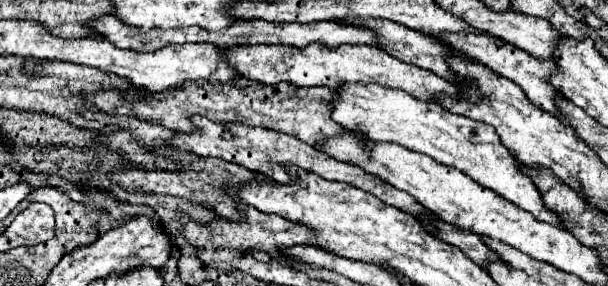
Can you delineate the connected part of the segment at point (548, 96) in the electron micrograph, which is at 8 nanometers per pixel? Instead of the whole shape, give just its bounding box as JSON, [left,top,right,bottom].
[440,34,562,116]

